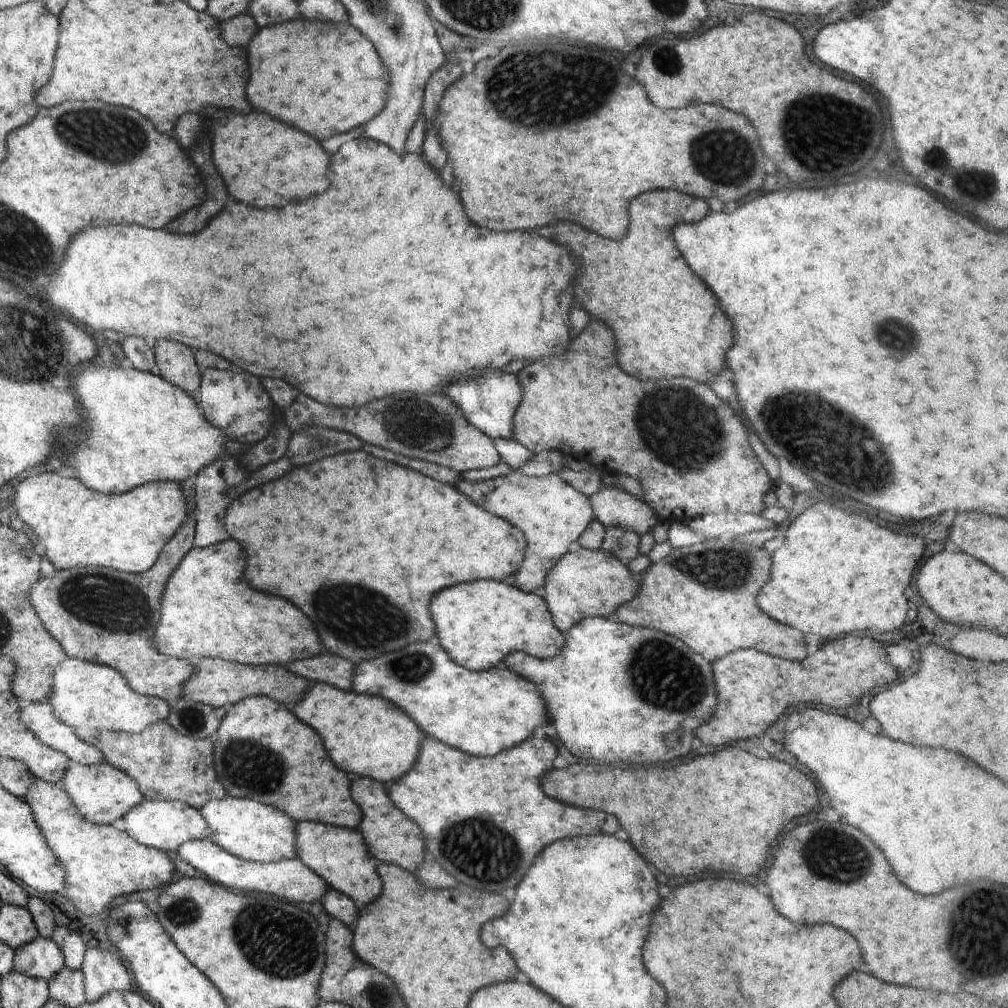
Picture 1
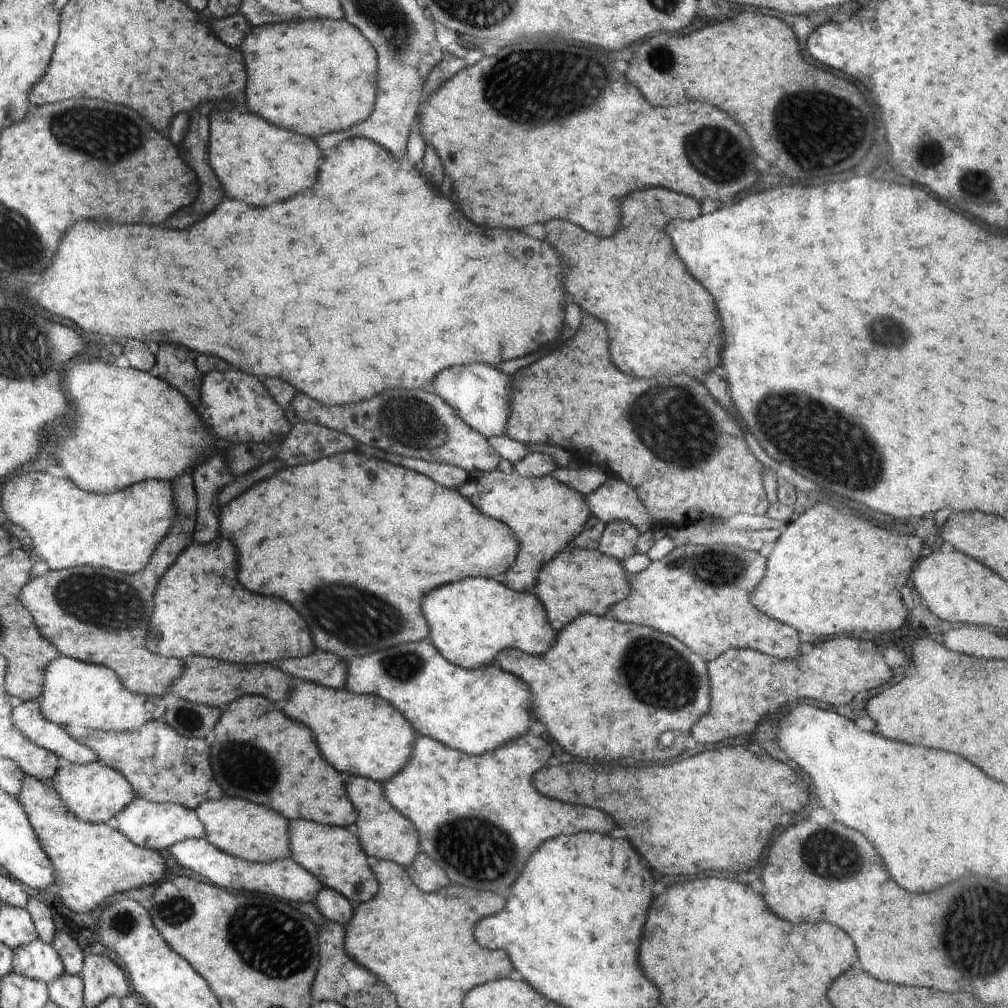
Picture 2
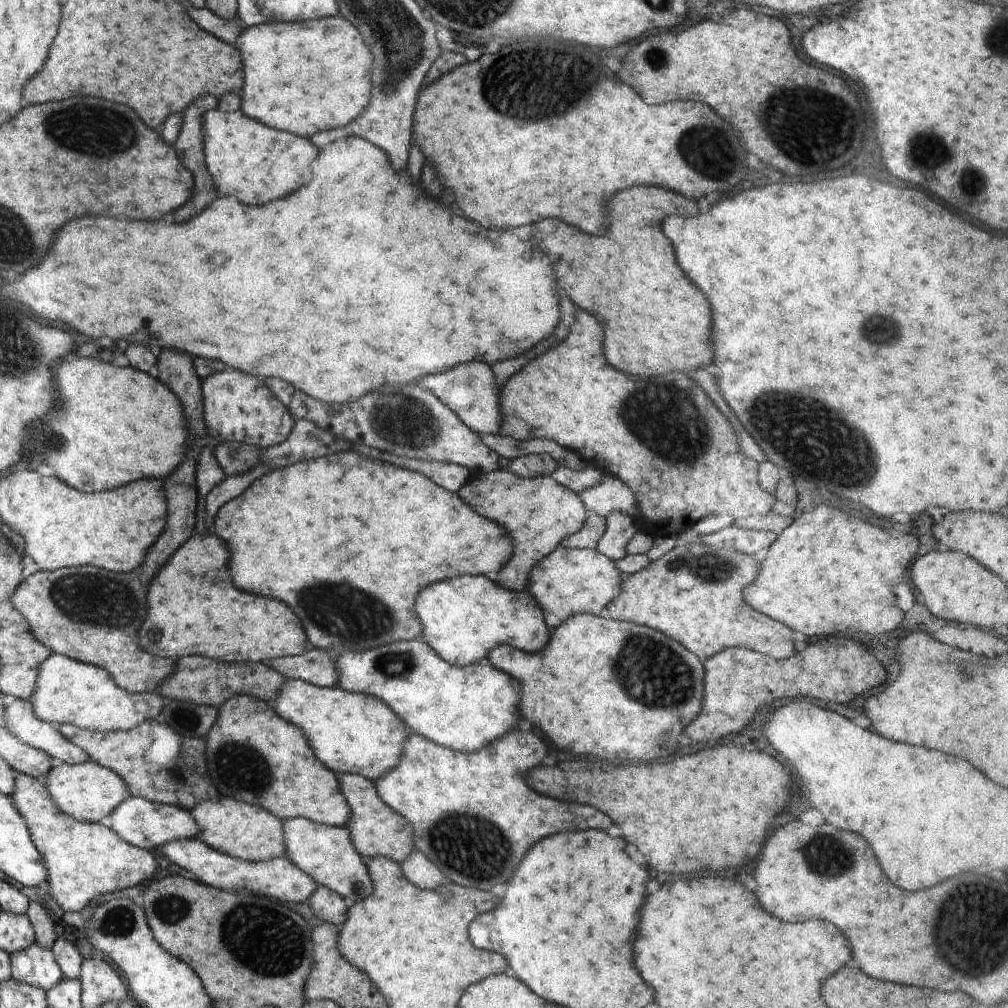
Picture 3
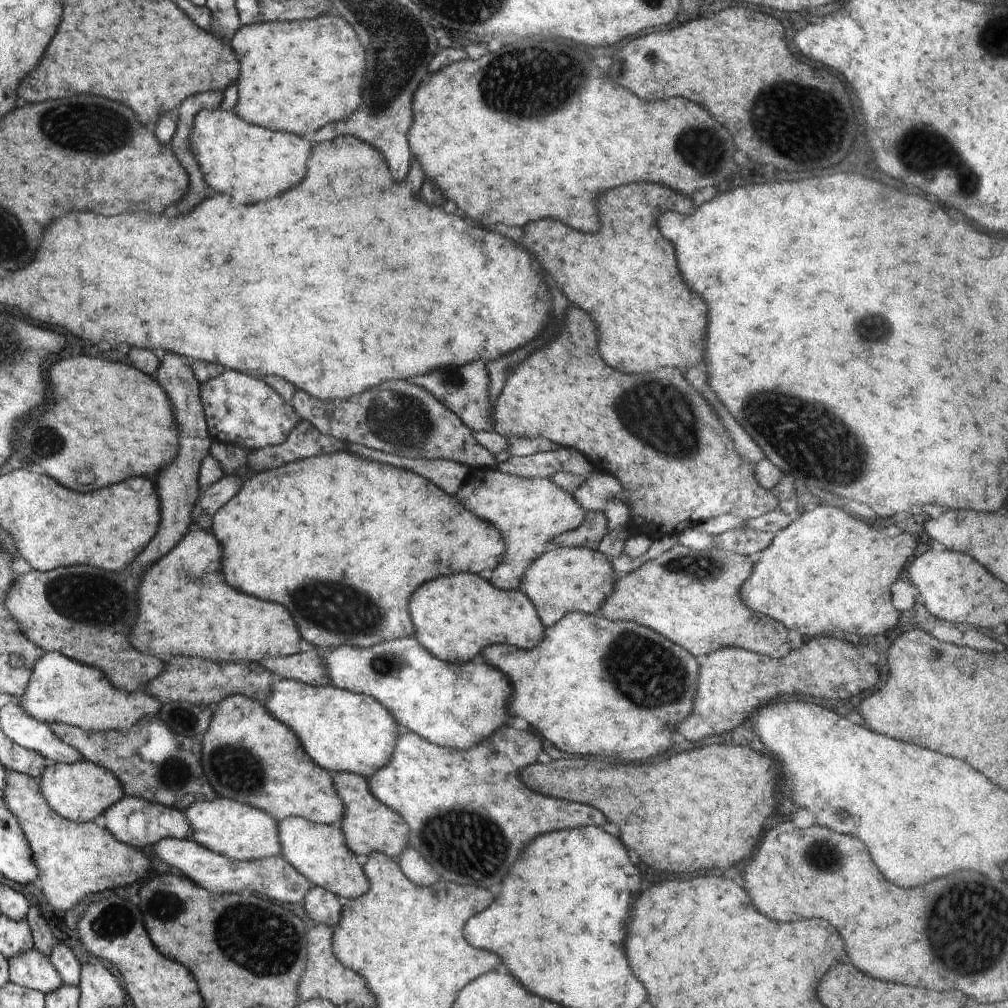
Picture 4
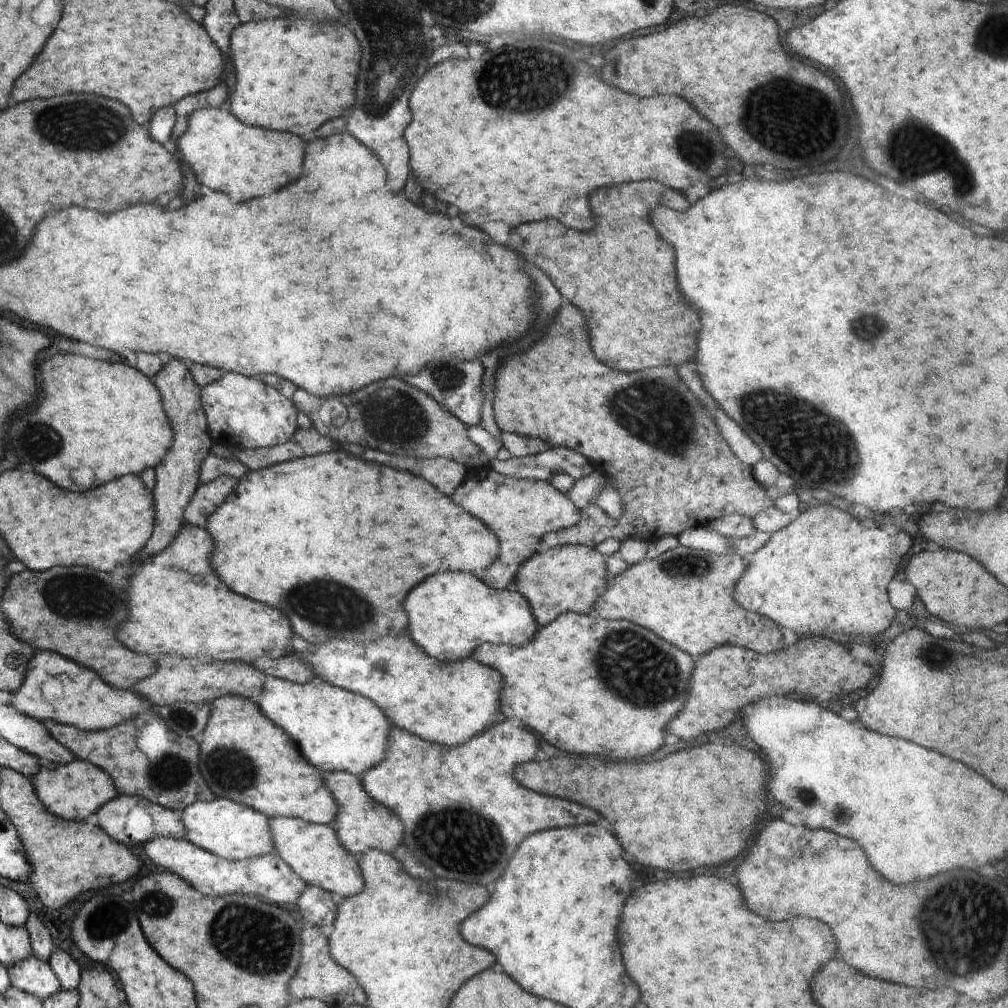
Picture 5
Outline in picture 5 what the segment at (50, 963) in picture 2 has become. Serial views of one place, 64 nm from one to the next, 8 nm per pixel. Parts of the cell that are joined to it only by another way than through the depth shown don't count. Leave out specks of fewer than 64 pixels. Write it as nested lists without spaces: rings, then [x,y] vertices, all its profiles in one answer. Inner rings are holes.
[[[34,954],[28,959],[14,963],[8,971],[12,986],[41,997],[43,1001],[60,992],[60,981],[48,961],[40,960]]]

